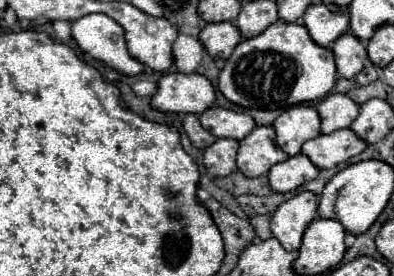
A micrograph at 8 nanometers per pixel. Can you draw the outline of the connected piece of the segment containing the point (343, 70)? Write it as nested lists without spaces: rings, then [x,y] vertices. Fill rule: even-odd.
[[[343,33],[333,43],[333,53],[335,53],[335,63],[337,63],[337,73],[341,77],[349,79],[365,67],[365,61],[367,61],[365,43],[357,39],[353,33]]]

